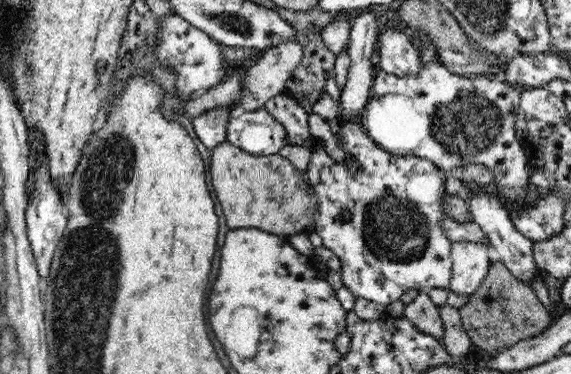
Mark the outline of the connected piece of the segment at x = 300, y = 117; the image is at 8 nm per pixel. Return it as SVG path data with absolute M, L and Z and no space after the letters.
M283 94L269 98L264 108L288 131L288 141L290 141L288 147L303 151L303 142L310 135L308 111Z

